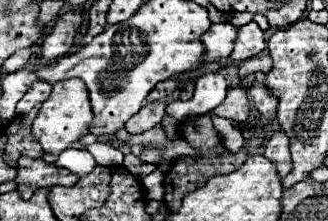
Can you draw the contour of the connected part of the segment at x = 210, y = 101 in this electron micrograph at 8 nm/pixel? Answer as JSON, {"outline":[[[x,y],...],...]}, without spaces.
{"outline":[[[207,73],[197,79],[195,93],[189,101],[173,101],[167,105],[167,113],[177,121],[185,121],[193,115],[203,115],[213,111],[223,103],[227,95],[227,81],[221,73]]]}

